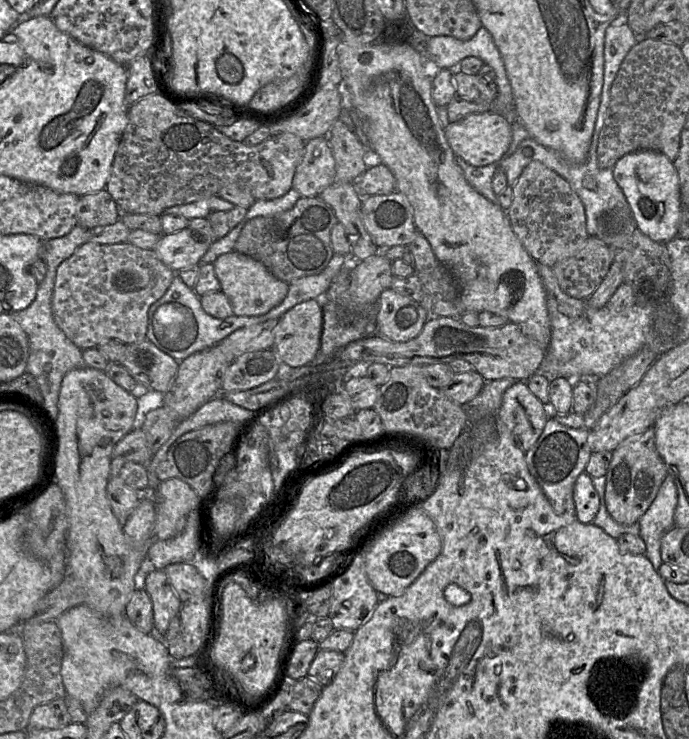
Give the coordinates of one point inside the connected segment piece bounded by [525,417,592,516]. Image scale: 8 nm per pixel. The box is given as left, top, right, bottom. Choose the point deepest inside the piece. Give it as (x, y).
(561, 453)

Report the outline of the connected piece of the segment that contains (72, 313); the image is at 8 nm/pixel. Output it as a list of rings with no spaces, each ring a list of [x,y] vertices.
[[[86,242],[81,245],[72,256],[64,260],[57,269],[54,293],[52,297],[52,314],[58,327],[81,350],[95,348],[111,339],[117,339],[127,344],[142,342],[146,339],[148,327],[148,311],[150,306],[159,300],[167,291],[175,276],[175,272],[166,266],[156,255],[153,249],[142,249],[128,242],[117,244],[99,244]]]

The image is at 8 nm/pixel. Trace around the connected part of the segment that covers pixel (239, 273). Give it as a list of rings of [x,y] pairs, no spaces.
[[[237,251],[220,255],[214,262],[214,271],[221,291],[229,299],[236,316],[259,316],[282,303],[288,293],[288,283],[276,278],[260,261]]]

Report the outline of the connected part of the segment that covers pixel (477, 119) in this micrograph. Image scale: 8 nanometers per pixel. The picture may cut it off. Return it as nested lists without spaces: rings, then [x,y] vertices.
[[[496,112],[473,113],[443,129],[454,154],[473,166],[498,163],[512,141],[512,124]]]

